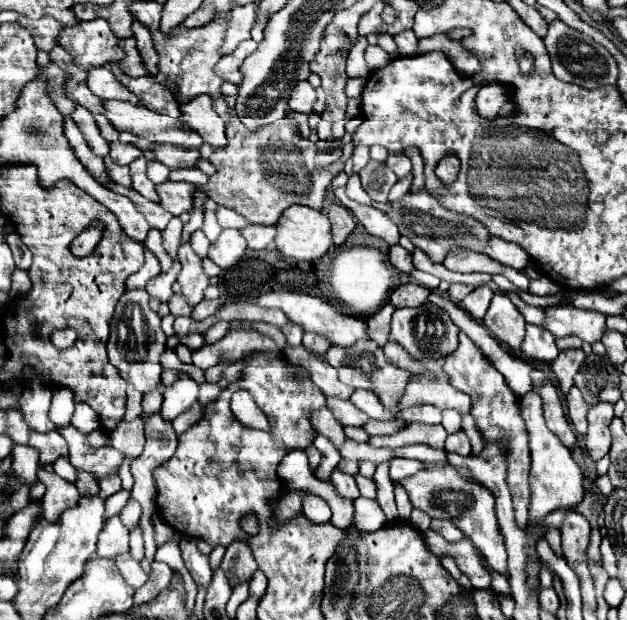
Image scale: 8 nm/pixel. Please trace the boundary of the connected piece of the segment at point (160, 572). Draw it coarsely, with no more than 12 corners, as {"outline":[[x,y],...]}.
{"outline":[[155,562],[147,584],[135,590],[135,604],[169,588],[173,570]]}

